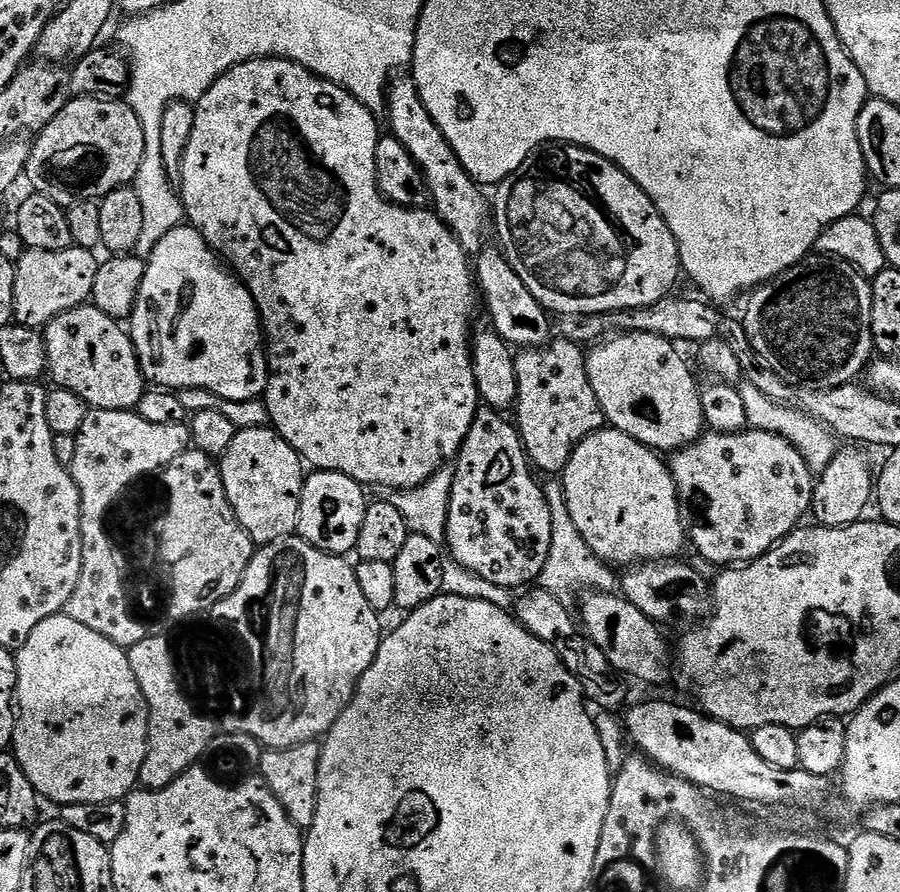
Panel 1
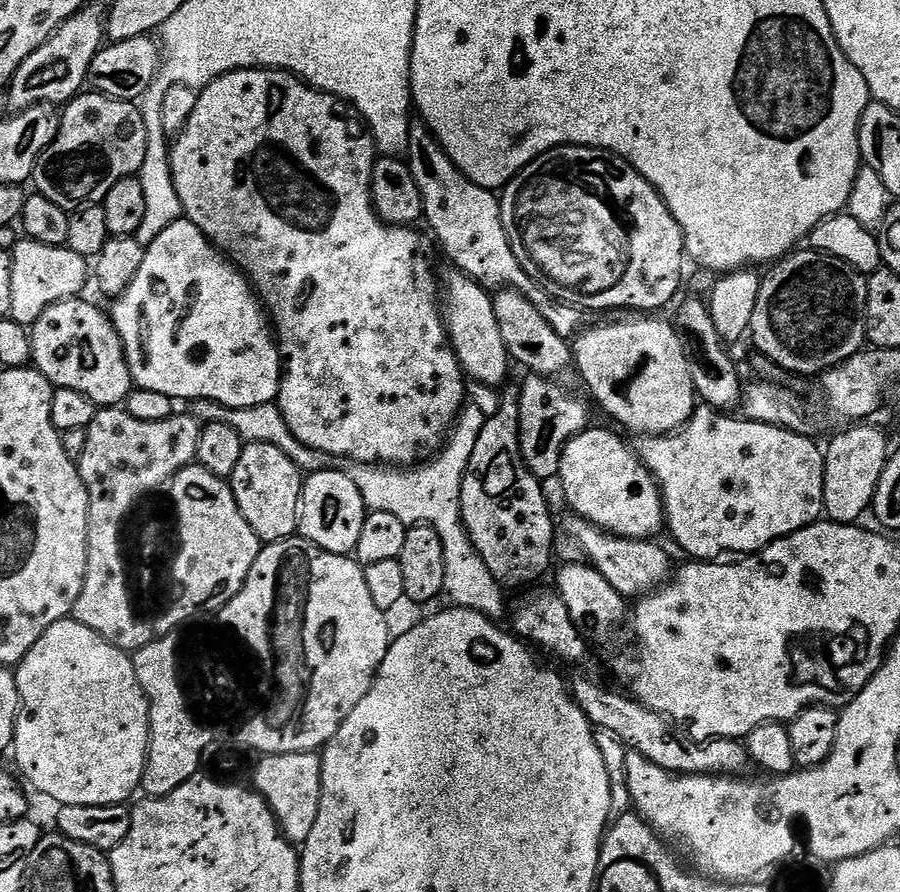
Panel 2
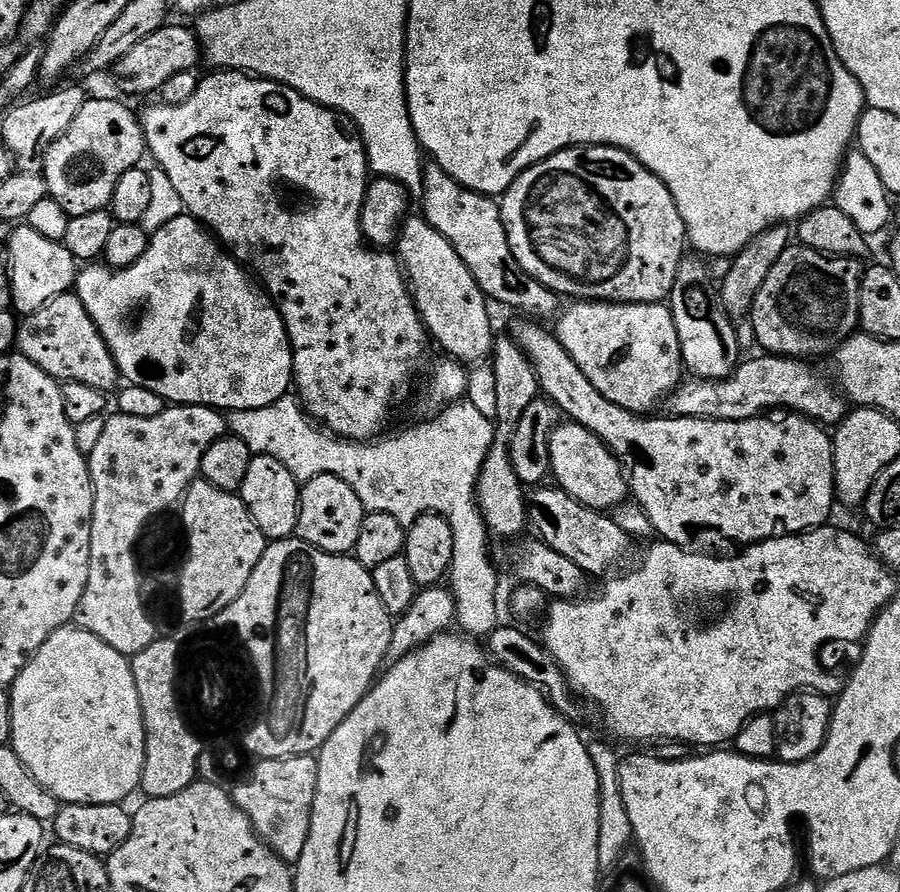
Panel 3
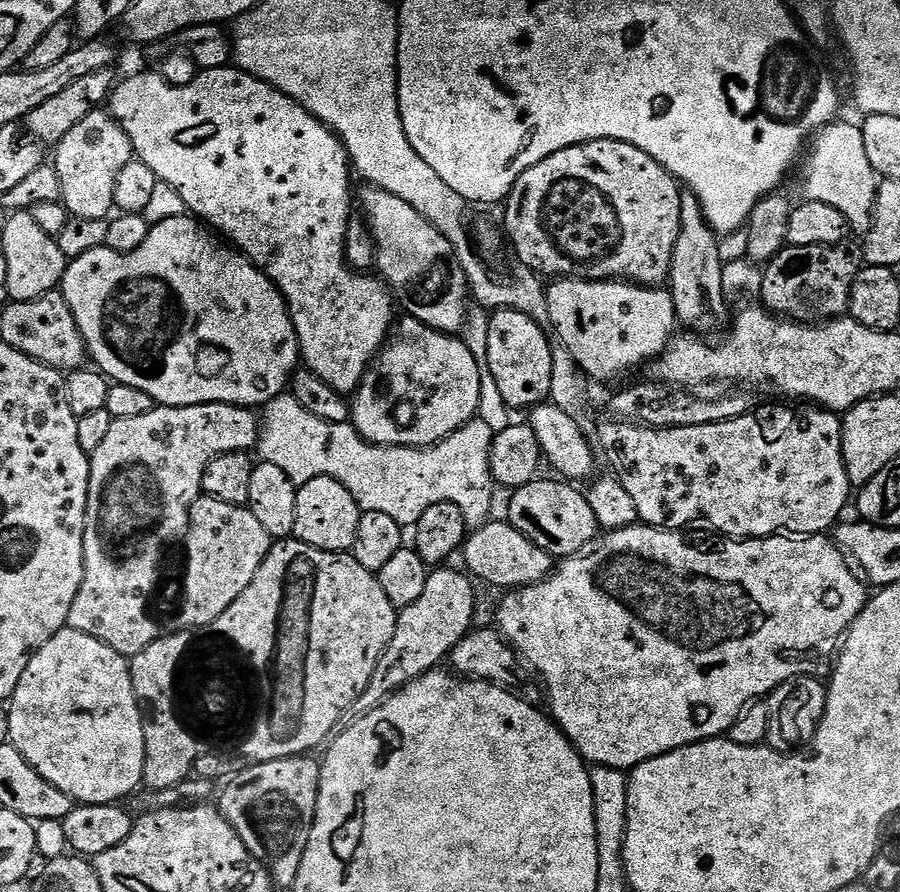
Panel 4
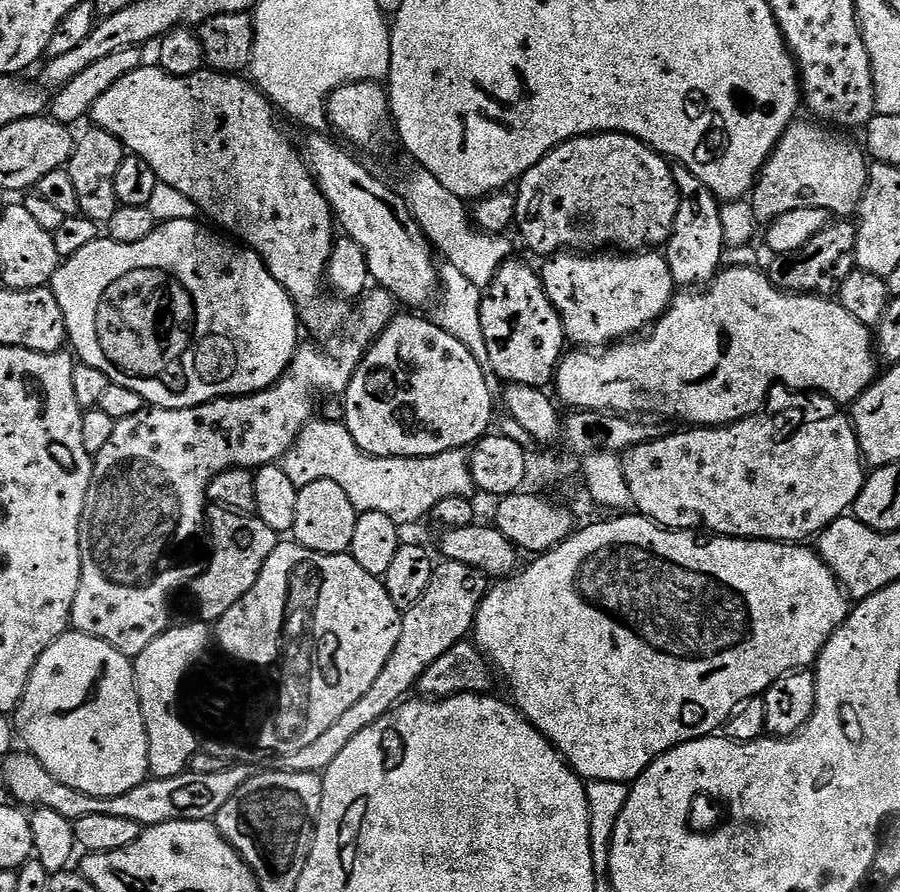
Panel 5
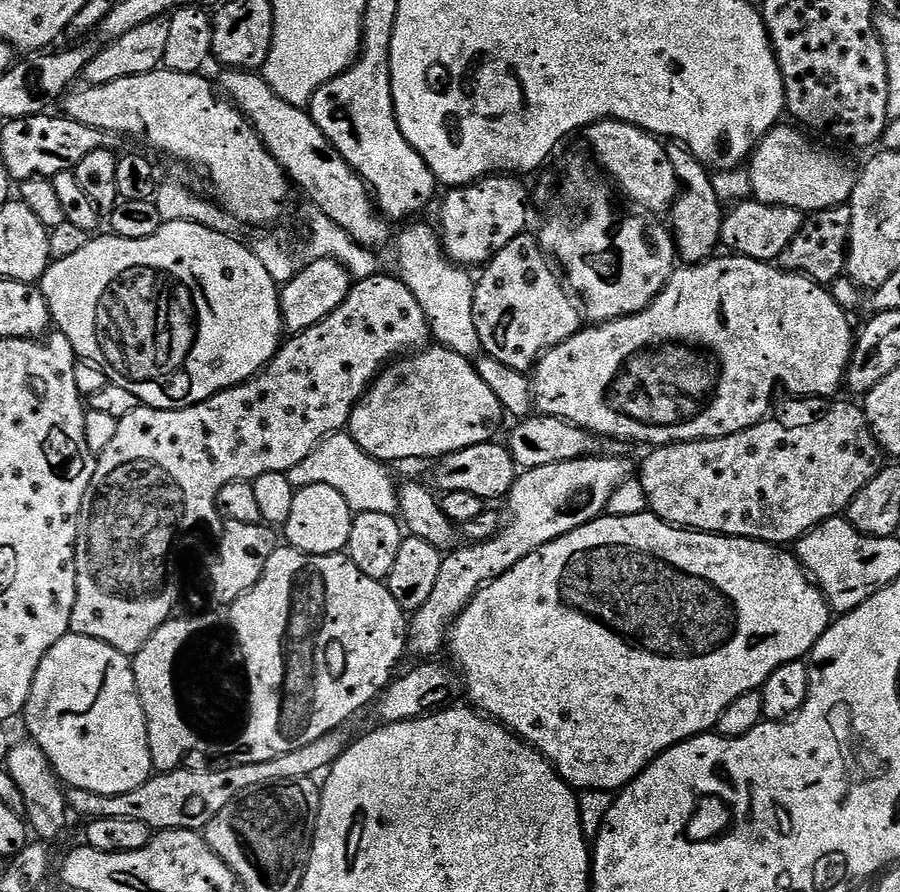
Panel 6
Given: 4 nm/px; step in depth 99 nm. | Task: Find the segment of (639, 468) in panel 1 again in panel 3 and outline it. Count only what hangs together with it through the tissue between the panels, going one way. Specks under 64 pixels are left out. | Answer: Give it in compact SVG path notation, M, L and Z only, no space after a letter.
M571 422L557 423L550 438L550 469L555 483L587 508L612 510L629 495L628 478L620 460L590 430Z

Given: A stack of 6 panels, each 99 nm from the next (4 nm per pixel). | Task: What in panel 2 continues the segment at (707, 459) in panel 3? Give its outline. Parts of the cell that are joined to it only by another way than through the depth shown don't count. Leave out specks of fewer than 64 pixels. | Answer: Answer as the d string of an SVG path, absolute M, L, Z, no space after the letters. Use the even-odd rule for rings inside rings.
M503 287L492 296L492 305L498 318L498 330L502 330L502 342L506 342L508 355L515 363L517 360L522 367L529 368L529 373L549 378L559 377L559 372L573 367L574 357L569 341L558 336L530 299L512 288ZM700 406L697 407L696 411L692 413L690 419L688 419L687 424L684 425L683 428L679 428L677 432L667 432L664 436L646 436L641 435L639 437L640 441L635 441L634 444L634 451L637 456L639 456L640 461L648 467L648 470L652 477L656 479L656 485L660 487L660 491L664 498L664 514L663 517L666 521L666 528L667 531L672 531L672 536L676 539L676 544L678 547L681 548L682 551L685 552L685 557L691 558L693 561L696 562L716 562L719 561L721 558L727 557L724 556L727 552L740 552L736 554L751 554L754 552L762 551L767 544L773 544L775 540L781 540L784 536L789 536L790 534L794 534L799 530L799 528L805 528L808 524L815 524L817 521L824 516L824 452L822 451L821 445L820 448L818 445L815 444L813 437L811 435L802 433L802 432L791 432L789 428L780 428L777 424L763 424L762 422L758 422L757 420L746 420L743 418L737 418L735 420L734 417L728 416L732 414L725 414L723 411L709 408L707 406Z

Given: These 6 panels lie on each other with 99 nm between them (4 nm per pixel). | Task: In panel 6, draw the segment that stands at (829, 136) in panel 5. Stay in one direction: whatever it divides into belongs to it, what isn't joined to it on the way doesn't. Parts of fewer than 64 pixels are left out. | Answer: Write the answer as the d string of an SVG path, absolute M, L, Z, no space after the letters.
M781 122L771 128L750 157L746 171L750 174L752 196L762 204L793 208L805 214L848 204L856 185L857 169L852 169L830 149L819 148L807 131L787 123Z

